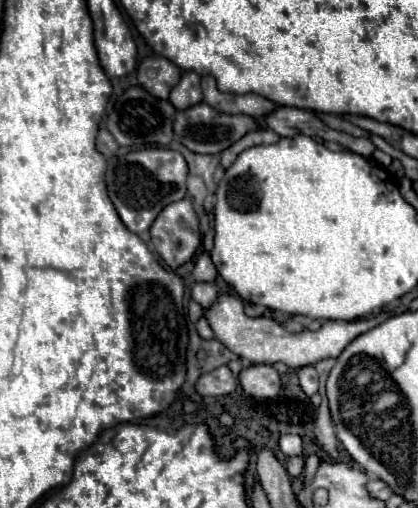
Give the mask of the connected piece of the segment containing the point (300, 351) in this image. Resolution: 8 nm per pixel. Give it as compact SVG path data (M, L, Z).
M221 295L219 301L205 311L205 317L209 319L209 325L215 333L215 339L219 339L225 347L229 347L235 355L251 361L251 363L285 363L287 367L305 367L315 365L321 359L327 357L339 357L339 353L361 333L369 331L371 327L379 325L383 319L387 319L387 313L379 313L369 319L357 319L357 321L325 321L319 331L301 331L301 333L289 333L281 323L277 323L271 317L247 317L243 311L243 301L235 295Z

